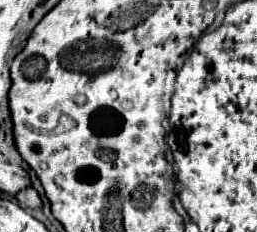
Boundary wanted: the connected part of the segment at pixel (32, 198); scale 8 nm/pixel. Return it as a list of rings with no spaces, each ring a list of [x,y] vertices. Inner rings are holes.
[[[33,187],[20,191],[16,198],[19,204],[24,208],[42,208],[42,200]]]

